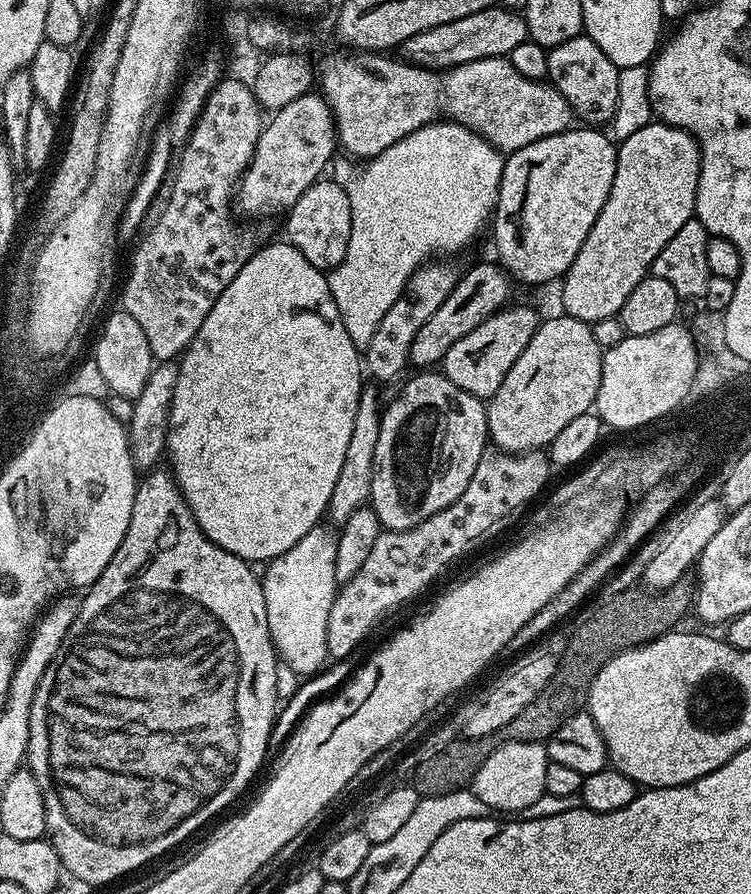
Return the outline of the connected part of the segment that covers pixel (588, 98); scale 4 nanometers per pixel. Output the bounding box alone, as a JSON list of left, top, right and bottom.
[547,34,620,126]

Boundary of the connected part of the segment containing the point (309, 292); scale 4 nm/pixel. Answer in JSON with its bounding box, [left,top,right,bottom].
[166,242,362,562]

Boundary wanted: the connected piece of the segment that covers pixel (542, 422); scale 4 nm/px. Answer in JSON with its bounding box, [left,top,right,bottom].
[487,314,604,452]

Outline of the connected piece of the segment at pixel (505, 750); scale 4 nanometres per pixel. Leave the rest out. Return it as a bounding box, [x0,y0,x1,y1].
[472,739,548,814]

